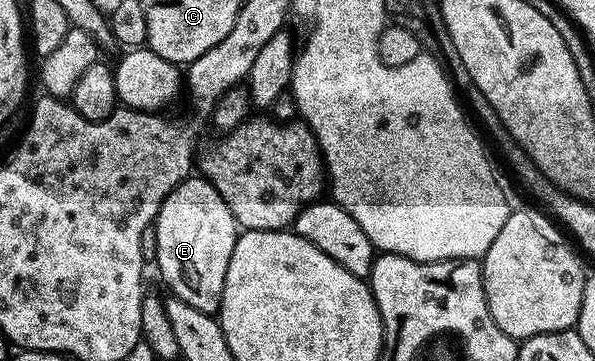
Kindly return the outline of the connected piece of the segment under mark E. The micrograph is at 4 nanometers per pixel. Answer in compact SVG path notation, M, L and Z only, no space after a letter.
M191 175L171 191L168 199L160 207L157 218L152 226L154 245L158 248L158 269L166 280L166 285L173 296L184 299L196 311L217 314L222 306L224 295L224 279L228 275L228 259L232 259L232 251L238 242L240 226L235 221L232 211L228 211L228 203L220 199L220 191L212 187L212 183L201 175Z

